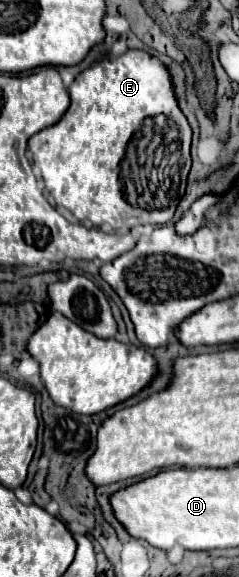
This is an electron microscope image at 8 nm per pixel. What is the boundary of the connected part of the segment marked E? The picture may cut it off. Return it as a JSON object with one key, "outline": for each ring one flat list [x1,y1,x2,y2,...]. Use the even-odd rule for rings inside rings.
{"outline":[[127,50,115,60,101,62,97,66,83,70,69,86,69,96,71,96,71,106,67,108,63,118,53,126,37,132,28,142,32,160,35,162,32,163,32,168,41,170,45,190,53,196,55,204,67,208,77,220,89,220,95,226,109,224,115,232,129,232,137,224,169,222,175,214,179,198,173,198,169,202,159,200,157,188,145,188,145,186,141,188,141,178,139,178,141,164,129,160,129,154,133,152,131,140,135,132,143,128,143,122,147,118,154,118,161,114,171,118,177,124,179,148,181,152,189,152,191,128,185,114,177,106,177,98,171,98,171,76,165,64,145,50]]}

